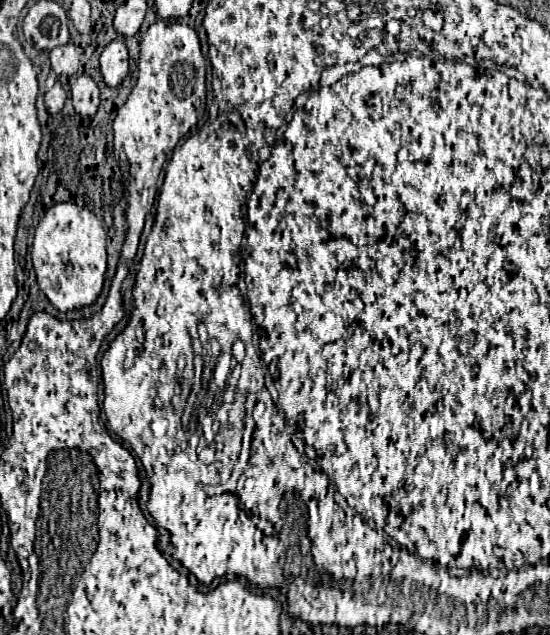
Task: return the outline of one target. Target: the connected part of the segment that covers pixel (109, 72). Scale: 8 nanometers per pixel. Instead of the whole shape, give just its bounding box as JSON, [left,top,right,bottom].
[100,39,128,87]

